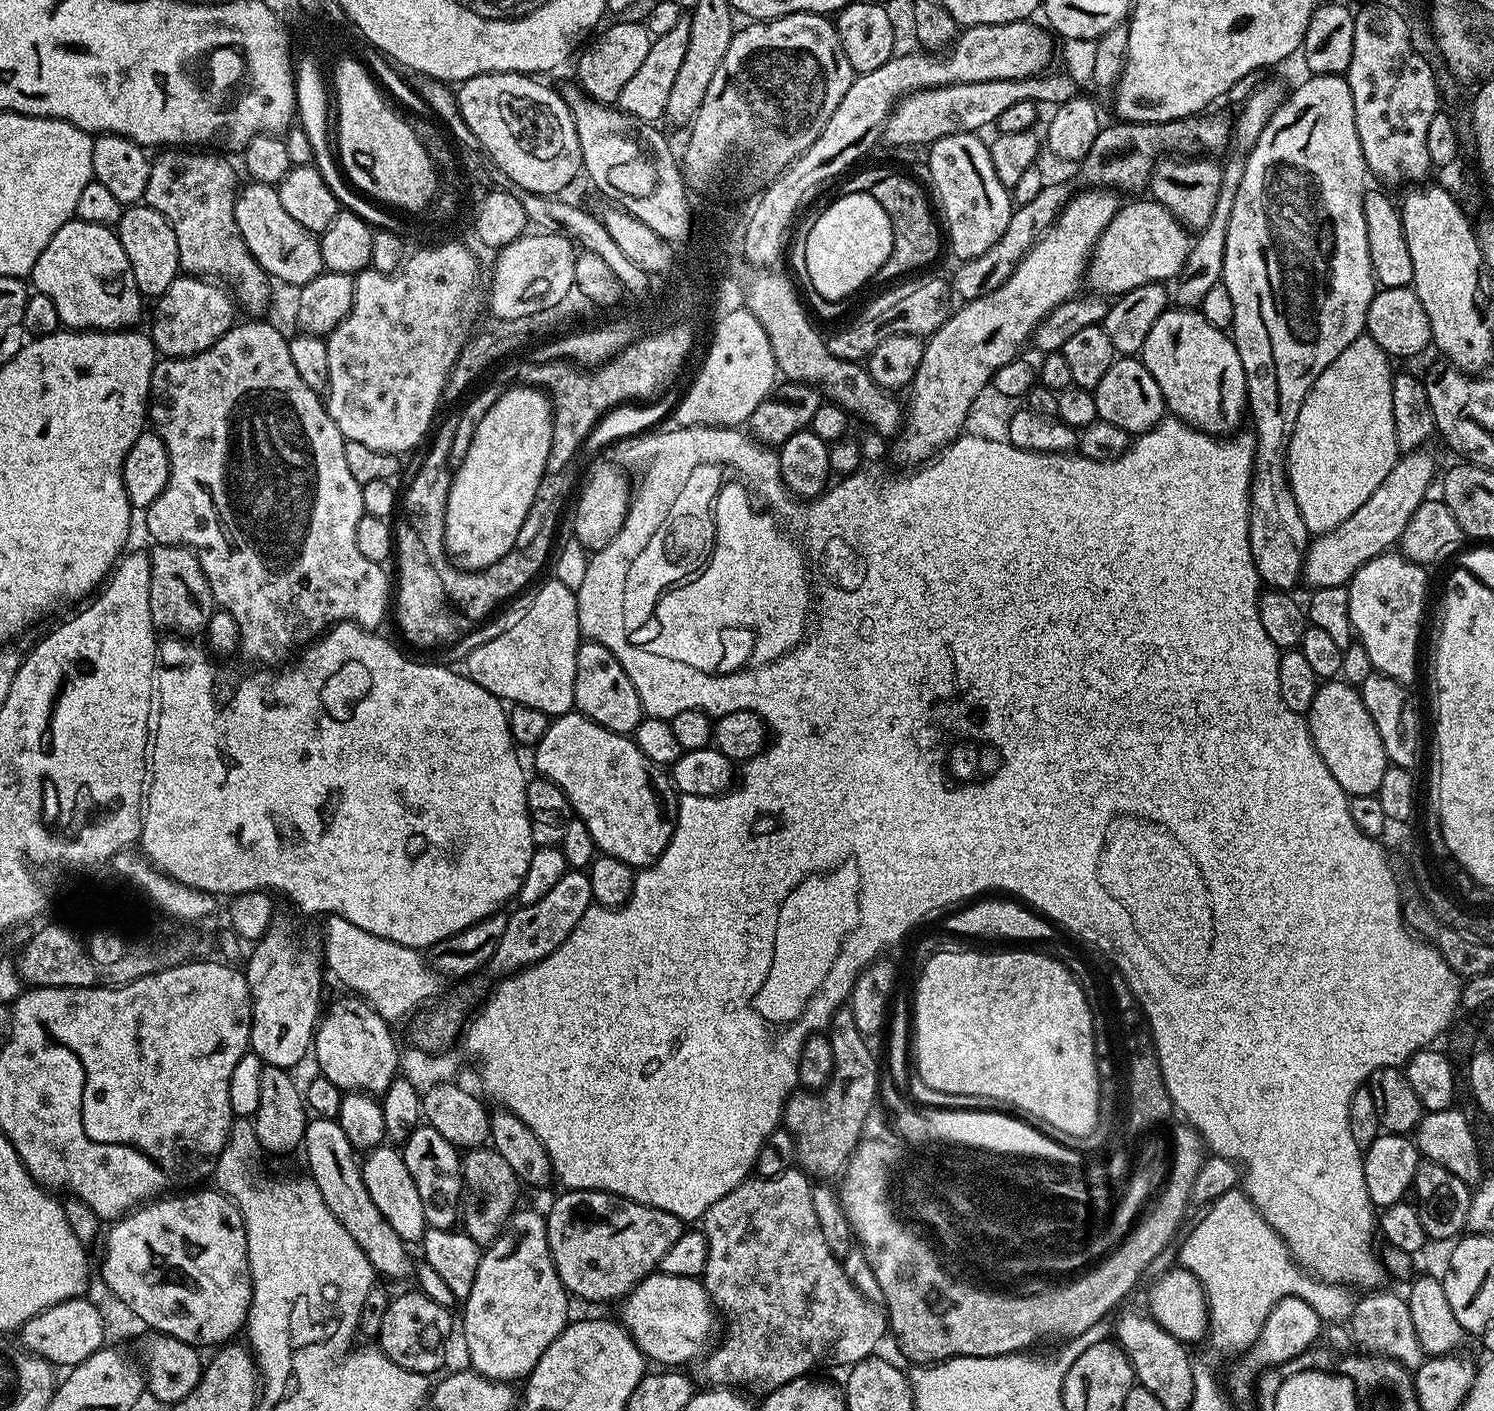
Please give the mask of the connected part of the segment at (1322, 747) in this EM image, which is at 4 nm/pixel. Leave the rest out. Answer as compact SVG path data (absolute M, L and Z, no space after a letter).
M1340 678L1321 683L1306 719L1314 746L1318 754L1322 754L1322 762L1326 762L1338 786L1342 786L1349 797L1374 796L1382 786L1382 778L1390 765L1378 726L1374 726L1374 718L1370 718L1370 710L1366 710L1359 691Z

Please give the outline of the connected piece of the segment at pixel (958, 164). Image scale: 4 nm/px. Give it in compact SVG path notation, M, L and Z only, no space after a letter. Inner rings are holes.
M971 132L950 134L935 140L927 149L928 176L940 199L939 211L946 225L946 244L952 247L953 254L960 262L986 254L986 250L990 250L990 246L994 246L994 242L1006 234L1014 211L1009 189L998 182L991 147L980 139L979 135Z

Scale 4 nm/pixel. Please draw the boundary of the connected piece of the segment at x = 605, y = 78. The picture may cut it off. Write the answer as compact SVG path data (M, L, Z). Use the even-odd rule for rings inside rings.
M643 23L612 24L604 33L602 32L579 53L581 56L580 61L576 64L576 76L580 79L579 87L591 99L612 106L619 101L622 86L626 86L626 82L630 82L630 78L634 78L638 66L642 66L646 54L650 54L653 37Z

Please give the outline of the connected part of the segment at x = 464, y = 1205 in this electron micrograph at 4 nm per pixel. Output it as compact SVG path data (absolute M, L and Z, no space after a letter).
M491 1146L467 1149L463 1153L460 1169L464 1189L460 1195L459 1223L466 1235L474 1238L474 1242L487 1246L498 1238L498 1234L504 1229L504 1223L516 1211L516 1195L522 1191L522 1185L502 1154L498 1154Z

